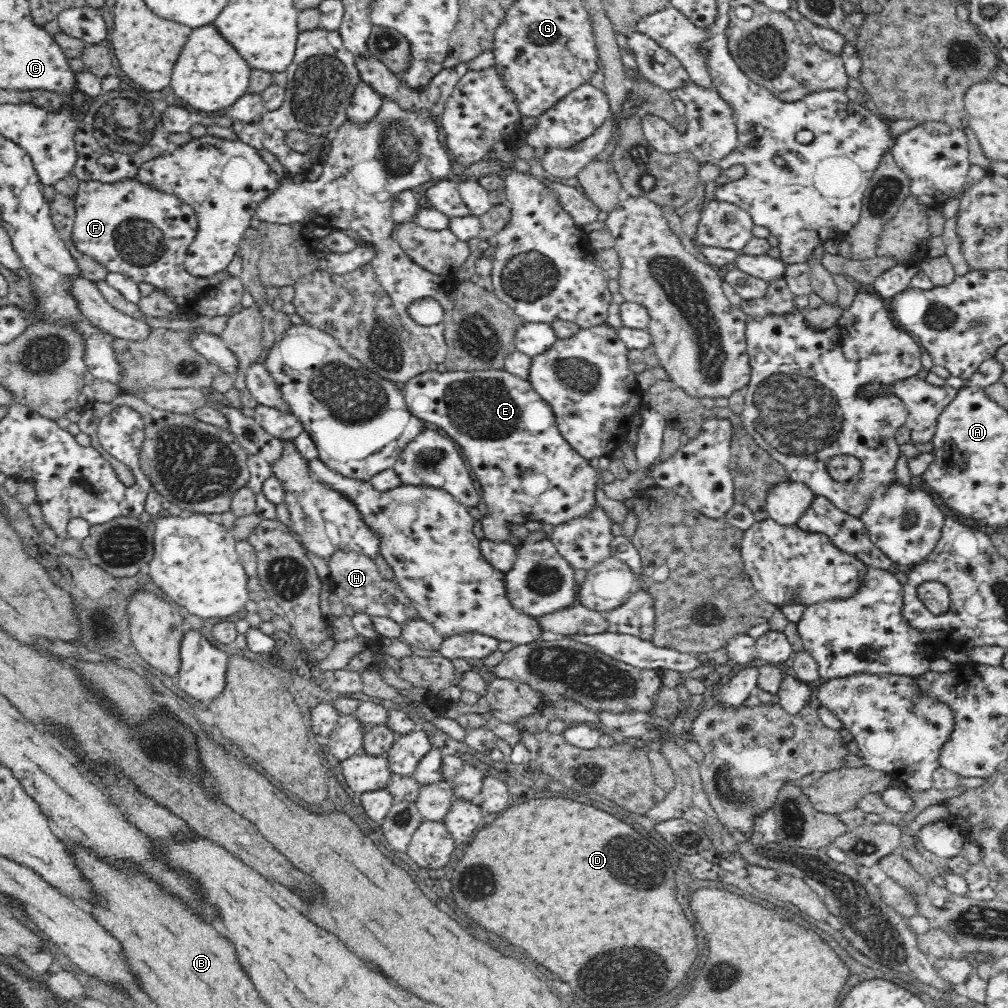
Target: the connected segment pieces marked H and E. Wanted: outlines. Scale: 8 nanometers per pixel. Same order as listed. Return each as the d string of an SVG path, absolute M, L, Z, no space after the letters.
M338 550L328 558L327 566L336 584L335 594L340 597L344 605L350 604L356 613L390 618L402 626L406 621L414 619L428 621L421 616L398 581L394 578L388 580L382 577L374 559L365 554L353 550Z
M504 369L450 370L444 374L424 371L401 388L408 410L414 416L438 426L443 434L448 434L460 446L466 456L466 462L472 467L482 490L485 517L481 524L486 539L506 543L510 536L510 530L506 528L509 522L524 524L539 521L558 527L578 518L586 518L599 507L596 505L598 471L564 440L556 428L553 410L533 390L527 379L517 378Z

